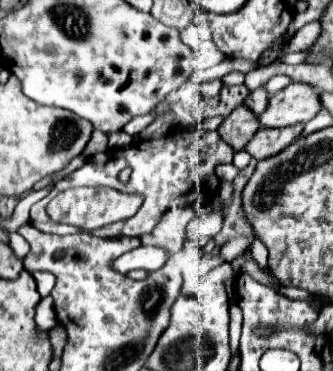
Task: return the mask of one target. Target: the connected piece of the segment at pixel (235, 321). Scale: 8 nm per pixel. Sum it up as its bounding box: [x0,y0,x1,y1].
[230,302,242,354]

